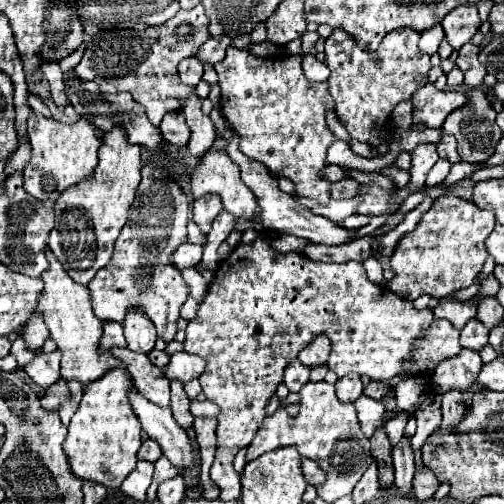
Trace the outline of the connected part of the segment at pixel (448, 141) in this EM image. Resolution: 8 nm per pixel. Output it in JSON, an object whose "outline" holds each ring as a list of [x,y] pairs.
{"outline":[[[443,132],[443,140],[437,144],[437,152],[439,152],[439,156],[441,156],[441,158],[449,160],[451,164],[459,162],[457,142],[455,142],[455,138],[451,138],[451,136],[449,136],[449,134],[445,134],[445,132]]]}

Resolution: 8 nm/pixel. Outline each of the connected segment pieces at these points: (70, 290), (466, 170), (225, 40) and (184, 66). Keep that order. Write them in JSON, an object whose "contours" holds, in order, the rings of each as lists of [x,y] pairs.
{"contours":[[[[47,250],[49,270],[43,274],[45,290],[39,298],[39,314],[47,320],[47,326],[51,330],[51,338],[57,342],[61,350],[61,378],[65,380],[79,380],[81,386],[87,386],[95,380],[99,380],[105,372],[113,368],[123,368],[123,362],[119,362],[111,352],[99,352],[99,338],[103,334],[103,322],[95,318],[91,310],[91,298],[85,286],[79,286],[69,278],[69,274],[59,266],[57,258]]],[[[459,162],[459,164],[453,166],[453,170],[449,172],[449,176],[447,176],[447,180],[445,180],[443,184],[455,184],[455,182],[459,182],[459,180],[465,180],[465,178],[469,178],[475,170],[479,170],[479,166],[473,166],[473,164],[467,164],[467,162]]],[[[223,36],[223,38],[209,38],[201,48],[199,52],[195,54],[203,64],[219,64],[223,58],[225,58],[225,50],[227,46],[231,44],[231,38],[229,36]]],[[[191,56],[191,58],[185,58],[181,64],[179,64],[179,78],[183,84],[189,84],[189,86],[197,86],[199,80],[203,76],[203,64]]]]}

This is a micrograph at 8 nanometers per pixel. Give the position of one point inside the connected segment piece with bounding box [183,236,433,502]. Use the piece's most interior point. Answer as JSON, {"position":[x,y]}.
{"position":[262,308]}

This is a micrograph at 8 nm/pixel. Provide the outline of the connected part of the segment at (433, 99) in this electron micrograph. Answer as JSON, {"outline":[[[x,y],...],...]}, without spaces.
{"outline":[[[425,84],[413,96],[413,104],[417,108],[413,114],[415,122],[423,122],[431,128],[439,128],[453,110],[469,104],[469,98],[465,92],[453,92],[453,90],[443,92],[437,90],[433,84]]]}

